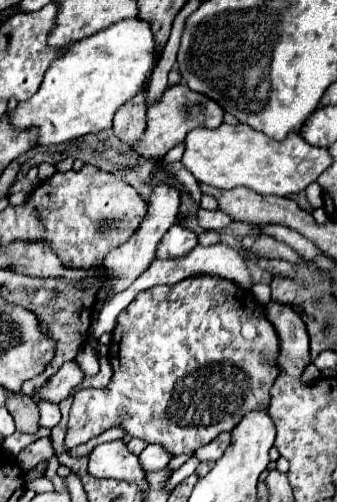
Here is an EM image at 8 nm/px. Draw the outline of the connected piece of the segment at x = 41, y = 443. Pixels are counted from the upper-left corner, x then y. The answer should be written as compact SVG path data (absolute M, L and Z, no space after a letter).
M42 437L42 439L36 439L34 443L30 443L28 447L24 447L18 455L18 461L20 461L20 467L22 469L32 469L34 465L38 465L40 461L48 461L56 455L54 451L54 445L52 445L52 439L50 437Z

